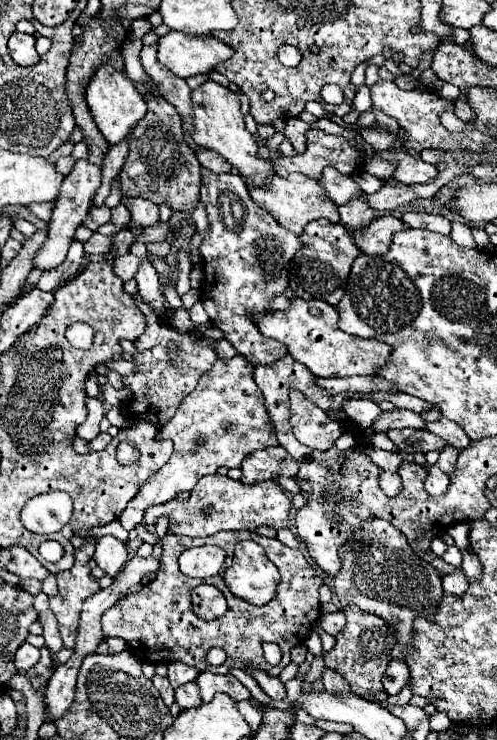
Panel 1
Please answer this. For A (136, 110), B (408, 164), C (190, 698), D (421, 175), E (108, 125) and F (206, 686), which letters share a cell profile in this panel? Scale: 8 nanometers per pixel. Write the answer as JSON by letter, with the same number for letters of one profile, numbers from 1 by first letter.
{"A":1,"B":2,"C":3,"D":2,"E":1,"F":4}

